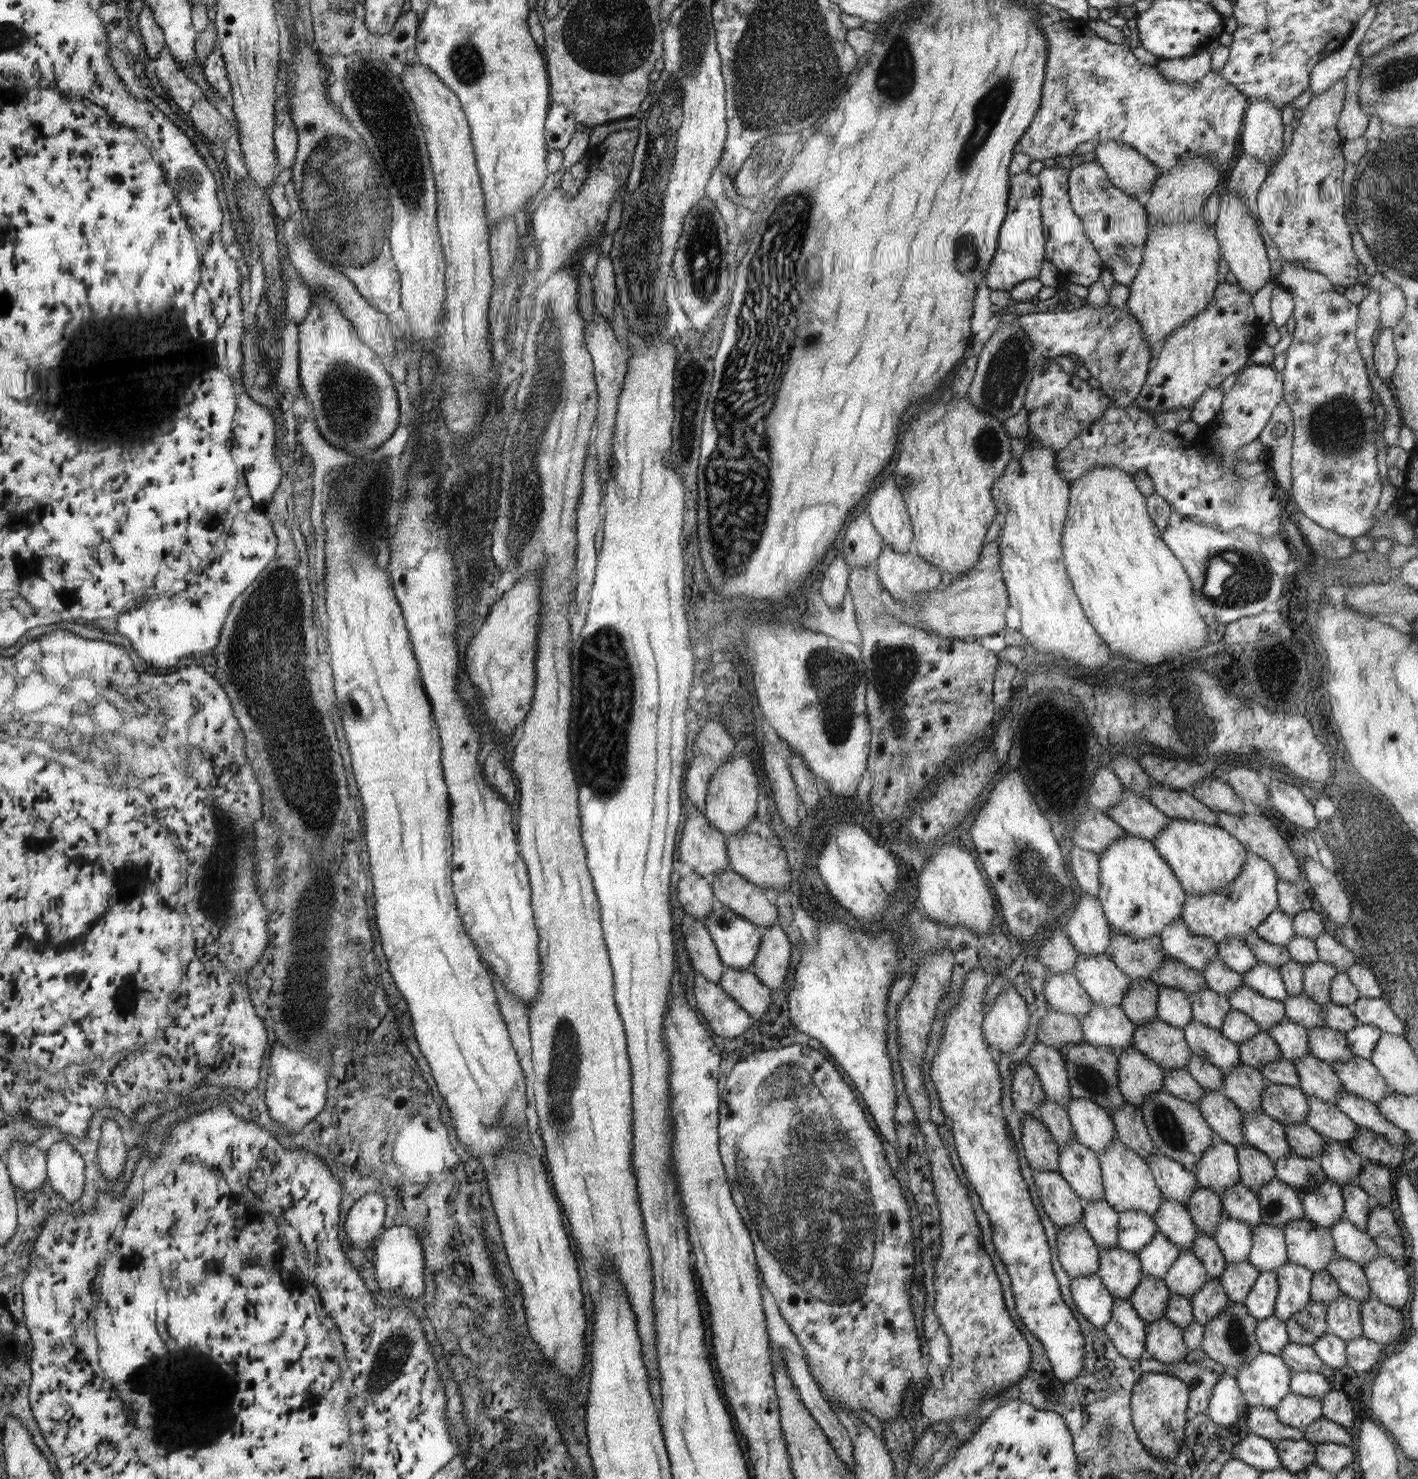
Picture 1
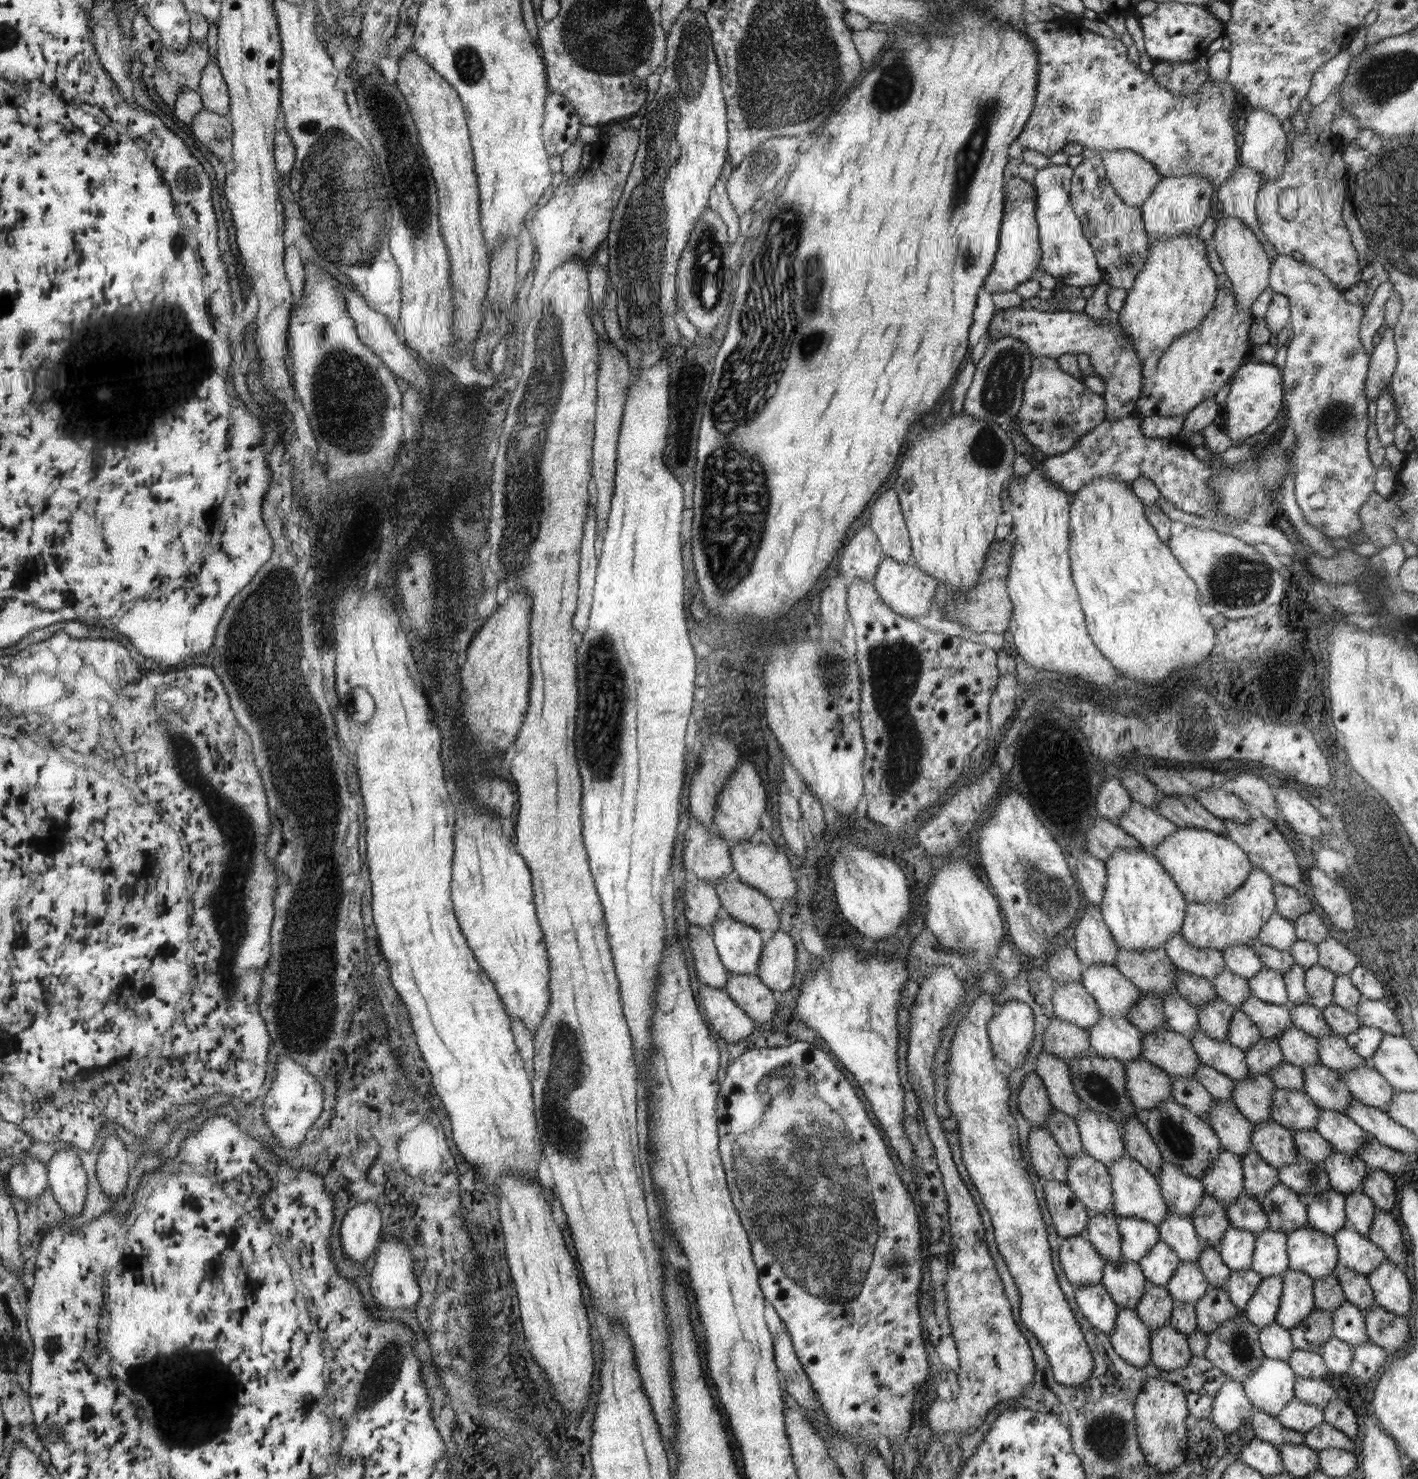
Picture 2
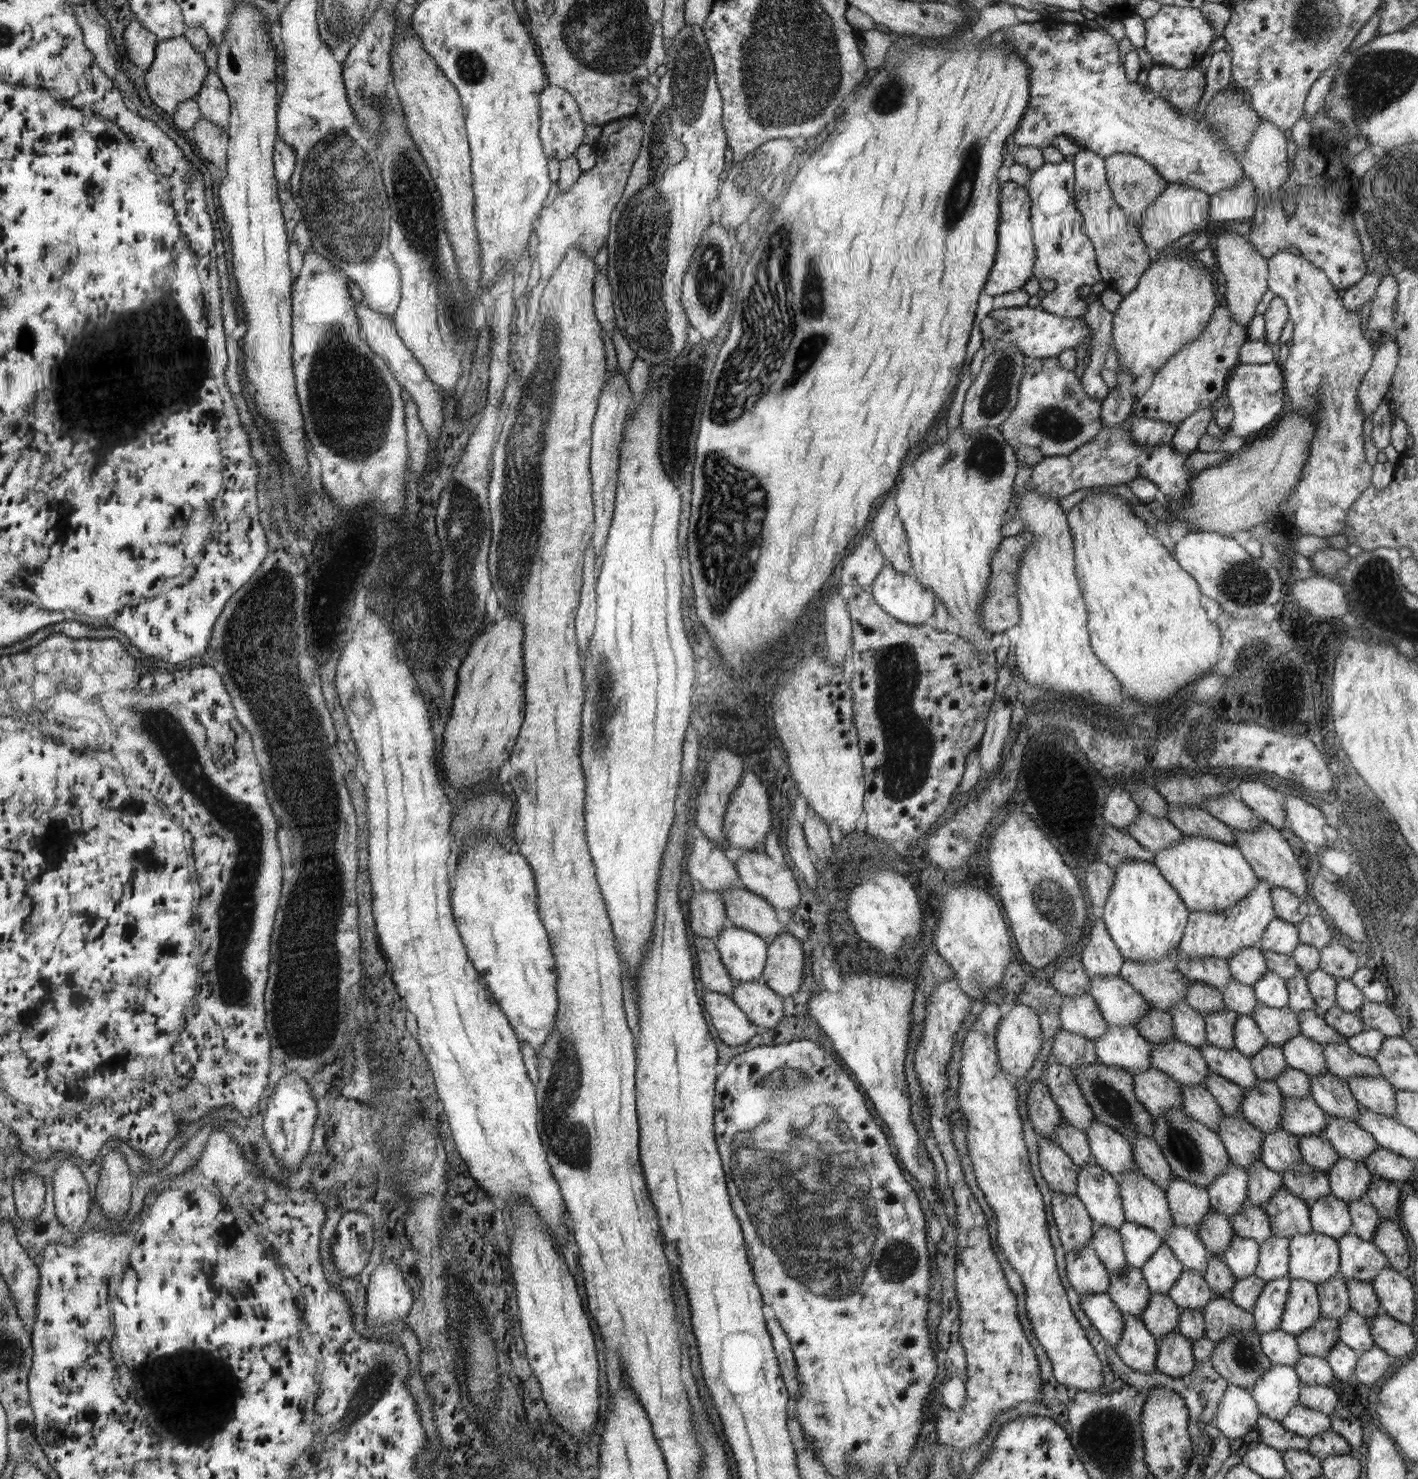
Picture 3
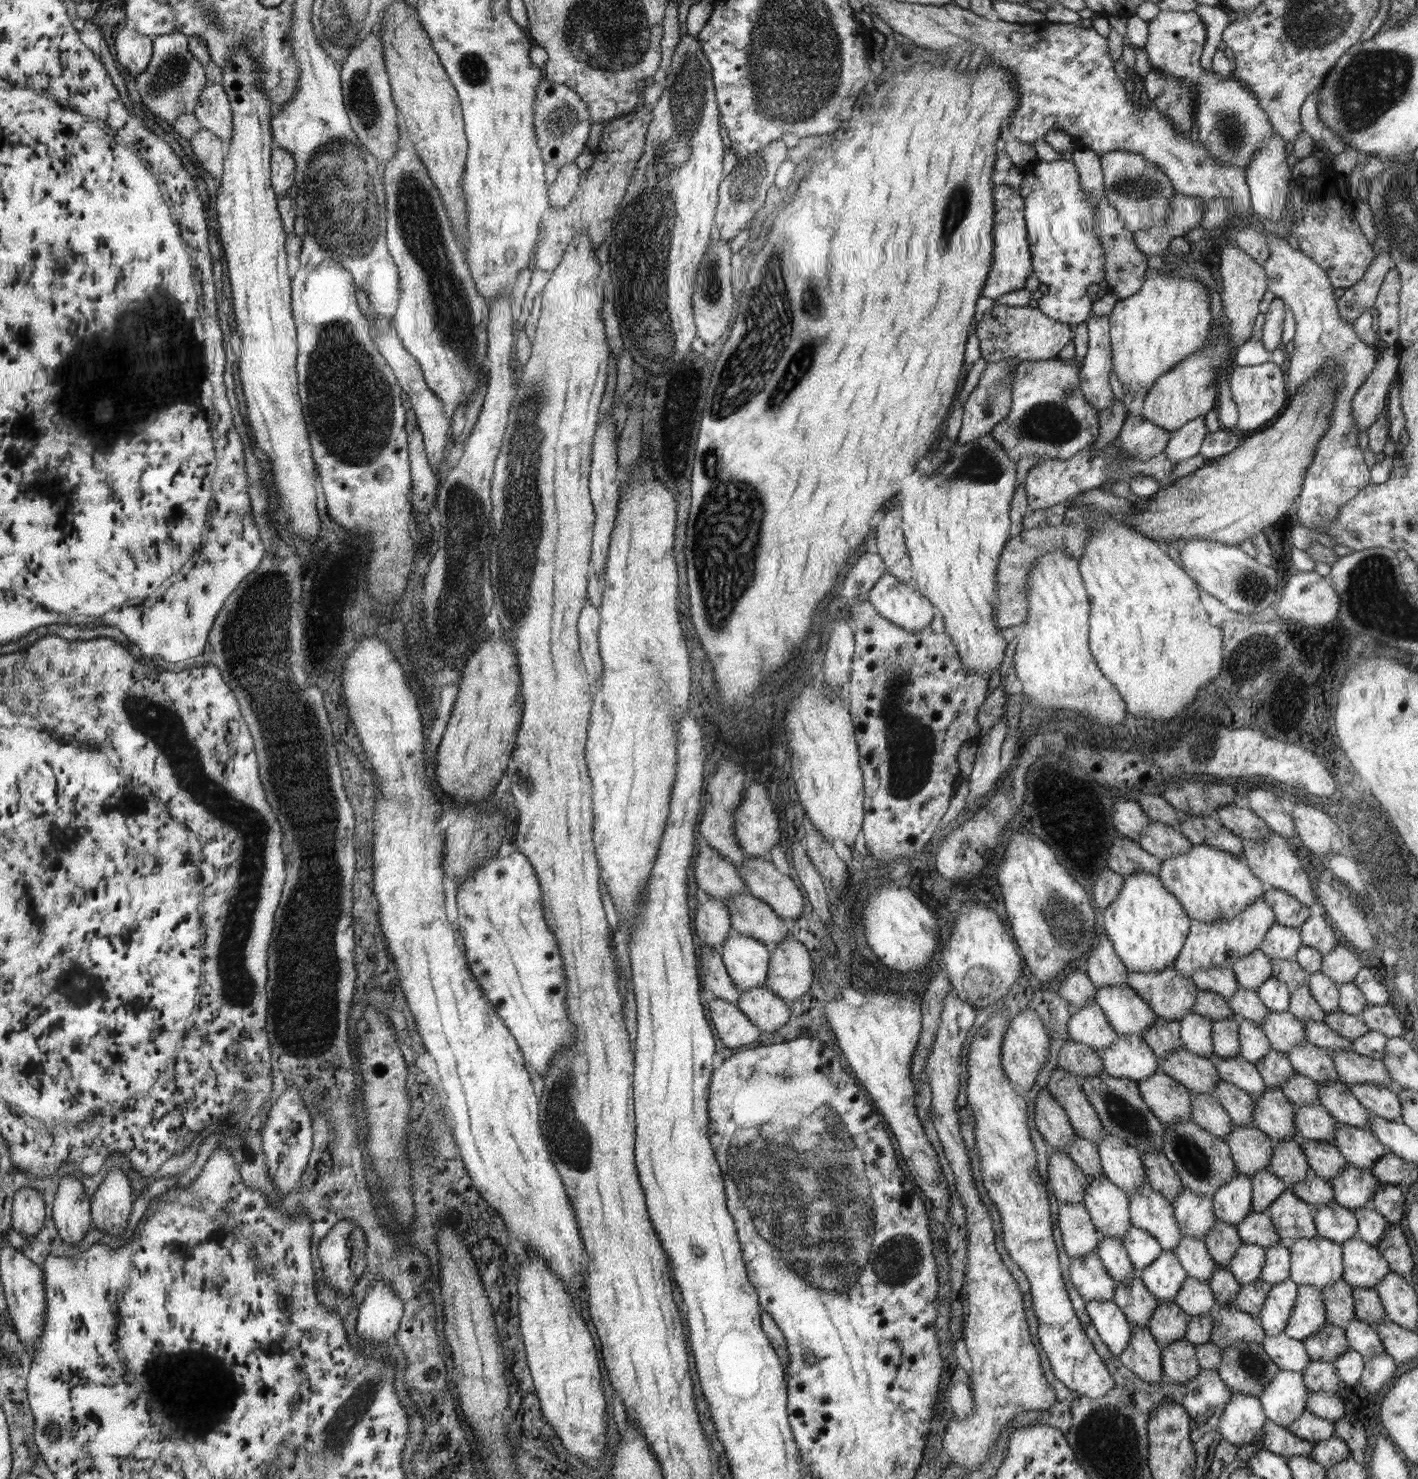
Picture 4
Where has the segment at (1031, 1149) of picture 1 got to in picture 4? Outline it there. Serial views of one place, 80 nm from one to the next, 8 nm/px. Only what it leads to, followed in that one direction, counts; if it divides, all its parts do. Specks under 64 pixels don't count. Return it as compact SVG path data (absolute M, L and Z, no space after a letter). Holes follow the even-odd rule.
M1053 1150L1048 1156L1048 1176L1051 1190L1059 1202L1083 1203L1087 1174L1068 1153Z

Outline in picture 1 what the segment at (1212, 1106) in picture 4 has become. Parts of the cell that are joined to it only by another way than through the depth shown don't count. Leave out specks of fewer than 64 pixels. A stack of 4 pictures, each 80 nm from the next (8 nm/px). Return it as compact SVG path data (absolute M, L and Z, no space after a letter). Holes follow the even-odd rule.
M1182 1068L1165 1069L1163 1090L1172 1094L1180 1100L1198 1106L1199 1100L1205 1095L1205 1088L1202 1088L1192 1075Z

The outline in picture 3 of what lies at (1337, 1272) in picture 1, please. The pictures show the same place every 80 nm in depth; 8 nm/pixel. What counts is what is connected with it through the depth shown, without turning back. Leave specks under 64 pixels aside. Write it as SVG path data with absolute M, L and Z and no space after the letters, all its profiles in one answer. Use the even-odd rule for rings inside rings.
M1346 1280L1351 1309L1364 1316L1370 1325L1372 1319L1383 1312L1371 1282Z

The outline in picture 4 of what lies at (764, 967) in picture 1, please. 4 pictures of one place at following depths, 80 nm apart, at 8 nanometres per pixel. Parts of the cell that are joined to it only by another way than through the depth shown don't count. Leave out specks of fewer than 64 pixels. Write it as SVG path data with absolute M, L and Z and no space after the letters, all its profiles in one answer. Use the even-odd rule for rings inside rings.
M790 937L770 952L770 973L765 987L789 1001L808 994L814 982L814 966L806 946Z

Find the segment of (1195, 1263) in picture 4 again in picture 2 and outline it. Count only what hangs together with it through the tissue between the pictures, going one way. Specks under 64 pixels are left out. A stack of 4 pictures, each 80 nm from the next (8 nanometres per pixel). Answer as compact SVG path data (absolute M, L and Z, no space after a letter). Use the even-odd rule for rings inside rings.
M1169 1212L1158 1228L1160 1240L1168 1244L1181 1261L1197 1262L1206 1244L1196 1234L1190 1216Z

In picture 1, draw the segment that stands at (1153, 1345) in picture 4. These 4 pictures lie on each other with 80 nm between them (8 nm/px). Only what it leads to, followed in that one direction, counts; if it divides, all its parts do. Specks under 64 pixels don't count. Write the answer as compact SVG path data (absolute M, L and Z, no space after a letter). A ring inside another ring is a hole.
M1116 1298L1111 1319L1102 1329L1116 1350L1130 1360L1146 1356L1145 1338L1147 1324L1134 1310L1129 1300Z

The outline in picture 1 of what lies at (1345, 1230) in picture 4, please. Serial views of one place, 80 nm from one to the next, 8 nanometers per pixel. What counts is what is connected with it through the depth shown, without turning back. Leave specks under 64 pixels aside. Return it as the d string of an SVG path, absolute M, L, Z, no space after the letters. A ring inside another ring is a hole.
M1324 1181L1312 1191L1301 1192L1301 1201L1304 1207L1305 1218L1315 1222L1322 1228L1331 1228L1344 1213L1344 1199L1342 1187Z

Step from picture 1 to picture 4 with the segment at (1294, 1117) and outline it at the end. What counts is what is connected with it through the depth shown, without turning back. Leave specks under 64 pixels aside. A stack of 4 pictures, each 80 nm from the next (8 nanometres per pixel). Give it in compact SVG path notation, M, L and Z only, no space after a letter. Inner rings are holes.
M1320 1103L1295 1106L1295 1129L1301 1140L1332 1141L1337 1120Z

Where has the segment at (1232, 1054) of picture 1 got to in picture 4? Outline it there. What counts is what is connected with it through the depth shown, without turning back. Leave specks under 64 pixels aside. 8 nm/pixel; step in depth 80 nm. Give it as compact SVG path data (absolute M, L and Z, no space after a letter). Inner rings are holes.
M1215 1052L1210 1059L1216 1065L1221 1080L1244 1089L1253 1099L1264 1094L1267 1086L1255 1064L1244 1060L1241 1055L1222 1058Z

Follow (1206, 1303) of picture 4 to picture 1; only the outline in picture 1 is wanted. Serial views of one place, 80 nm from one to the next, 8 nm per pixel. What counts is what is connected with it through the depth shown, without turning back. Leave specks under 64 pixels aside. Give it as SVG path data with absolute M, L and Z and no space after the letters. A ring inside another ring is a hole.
M1180 1250L1178 1258L1170 1267L1164 1280L1169 1291L1188 1299L1196 1294L1208 1281L1203 1262L1192 1250Z

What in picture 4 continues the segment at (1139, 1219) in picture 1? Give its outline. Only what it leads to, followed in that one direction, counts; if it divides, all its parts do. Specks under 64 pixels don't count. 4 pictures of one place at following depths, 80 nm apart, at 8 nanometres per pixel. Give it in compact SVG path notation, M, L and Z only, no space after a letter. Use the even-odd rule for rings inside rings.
M1131 1226L1124 1235L1123 1246L1138 1272L1148 1268L1162 1254L1161 1244L1141 1228Z

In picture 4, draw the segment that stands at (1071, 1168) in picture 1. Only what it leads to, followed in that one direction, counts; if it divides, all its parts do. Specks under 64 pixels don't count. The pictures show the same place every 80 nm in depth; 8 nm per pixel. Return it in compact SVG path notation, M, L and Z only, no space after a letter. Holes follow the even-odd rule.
M1104 1174L1088 1176L1083 1204L1091 1221L1103 1235L1123 1240L1131 1227L1129 1196L1112 1185Z

